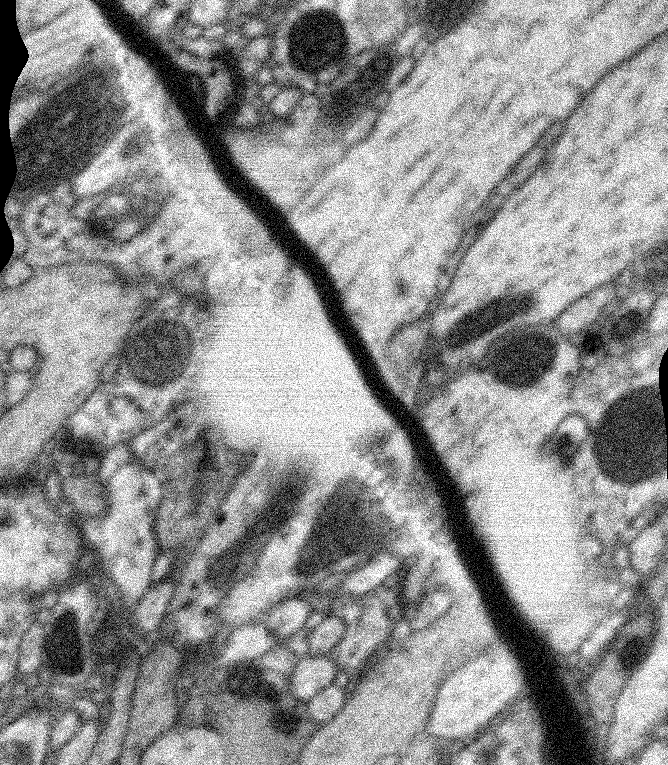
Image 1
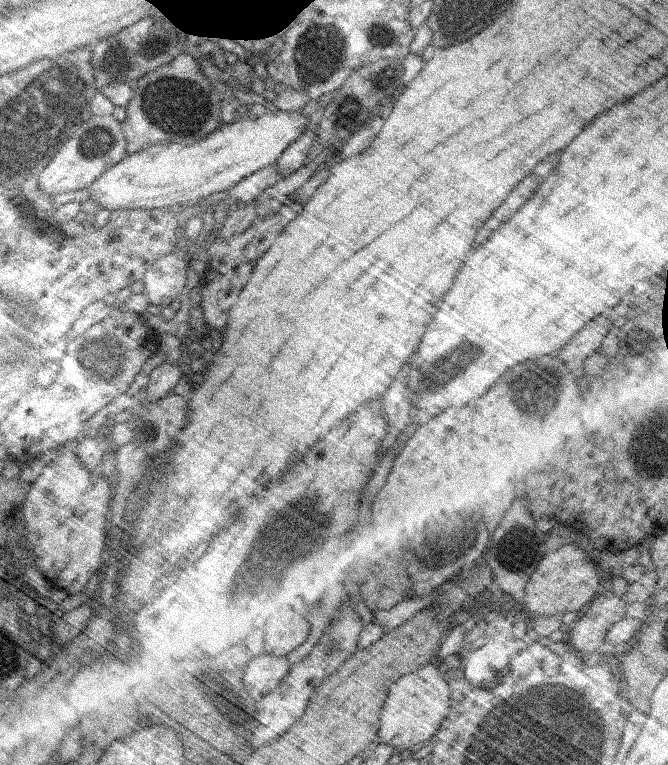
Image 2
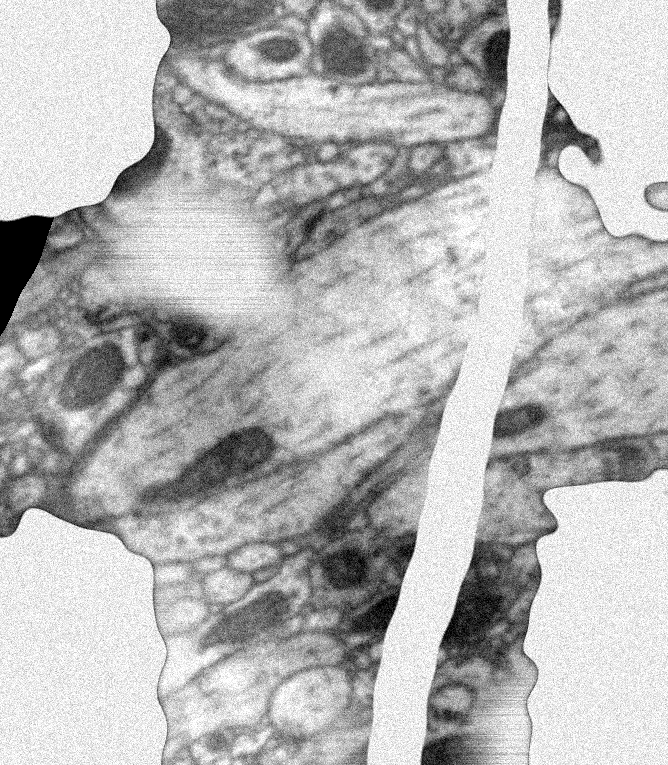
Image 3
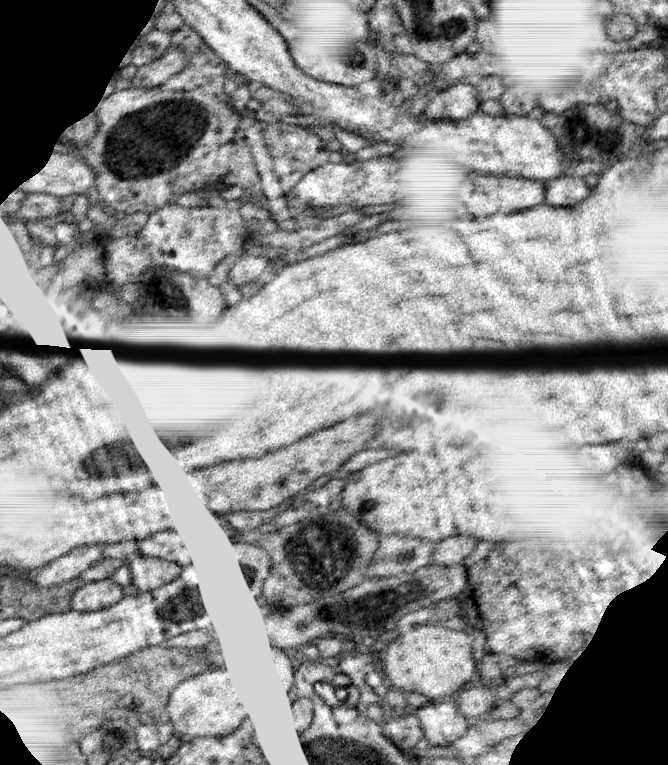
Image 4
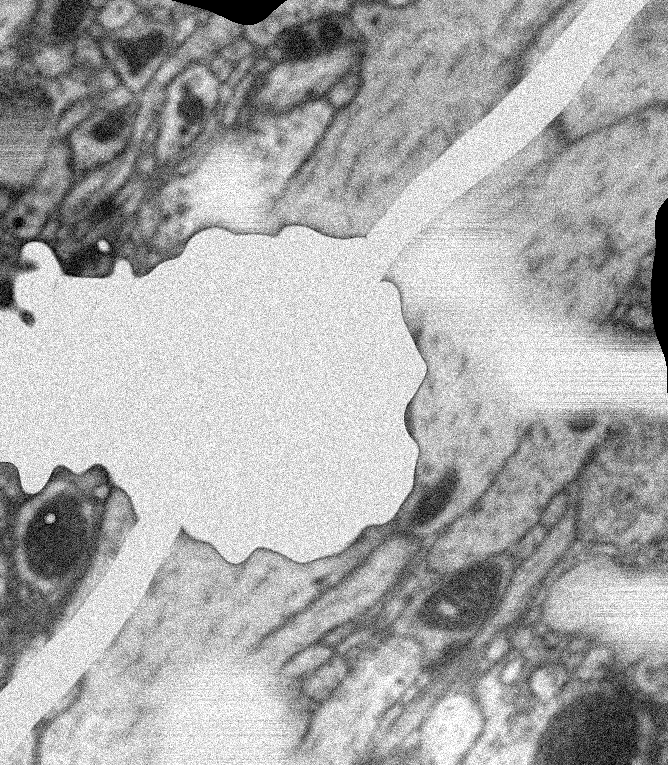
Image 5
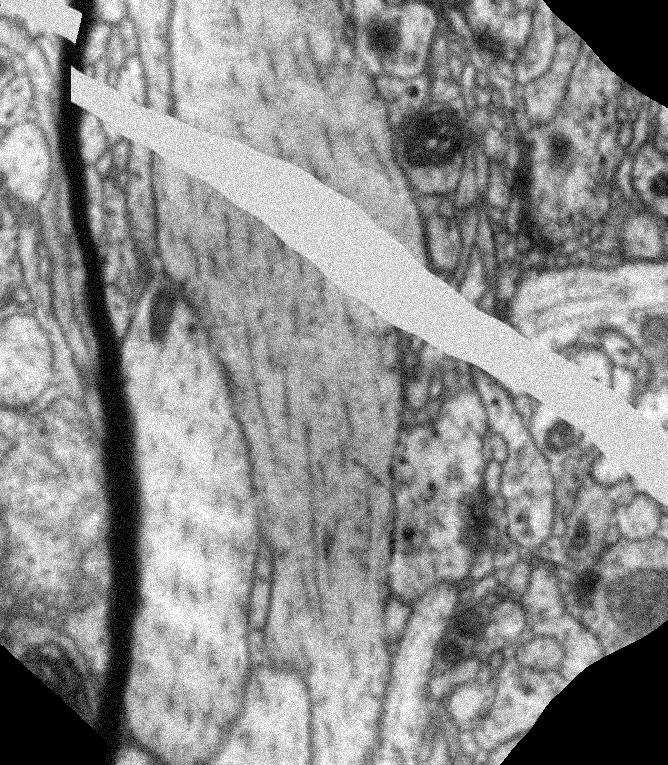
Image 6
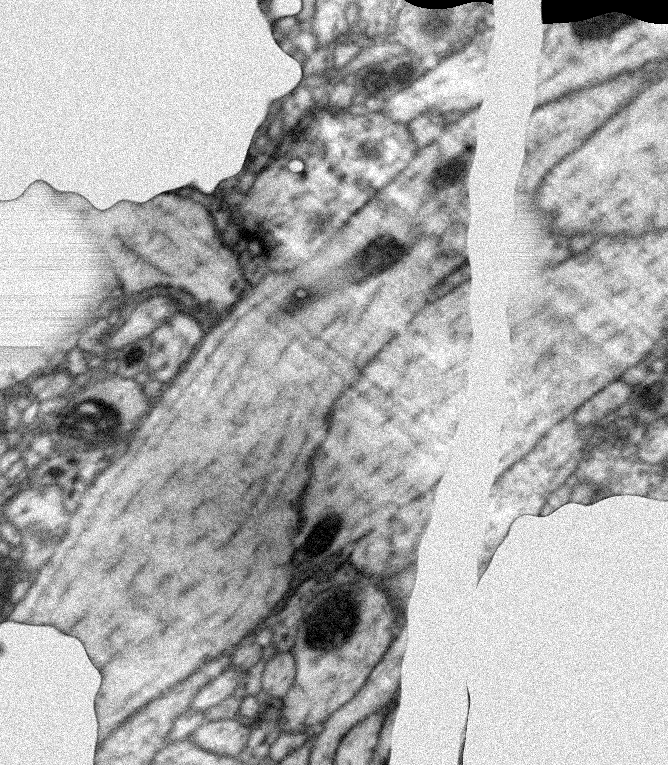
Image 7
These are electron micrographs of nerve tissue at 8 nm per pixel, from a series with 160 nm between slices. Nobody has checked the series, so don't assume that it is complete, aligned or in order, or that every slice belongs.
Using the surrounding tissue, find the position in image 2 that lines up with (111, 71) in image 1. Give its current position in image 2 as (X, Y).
(54, 85)

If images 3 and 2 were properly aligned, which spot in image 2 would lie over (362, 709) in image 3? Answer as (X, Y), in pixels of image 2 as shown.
(460, 695)

